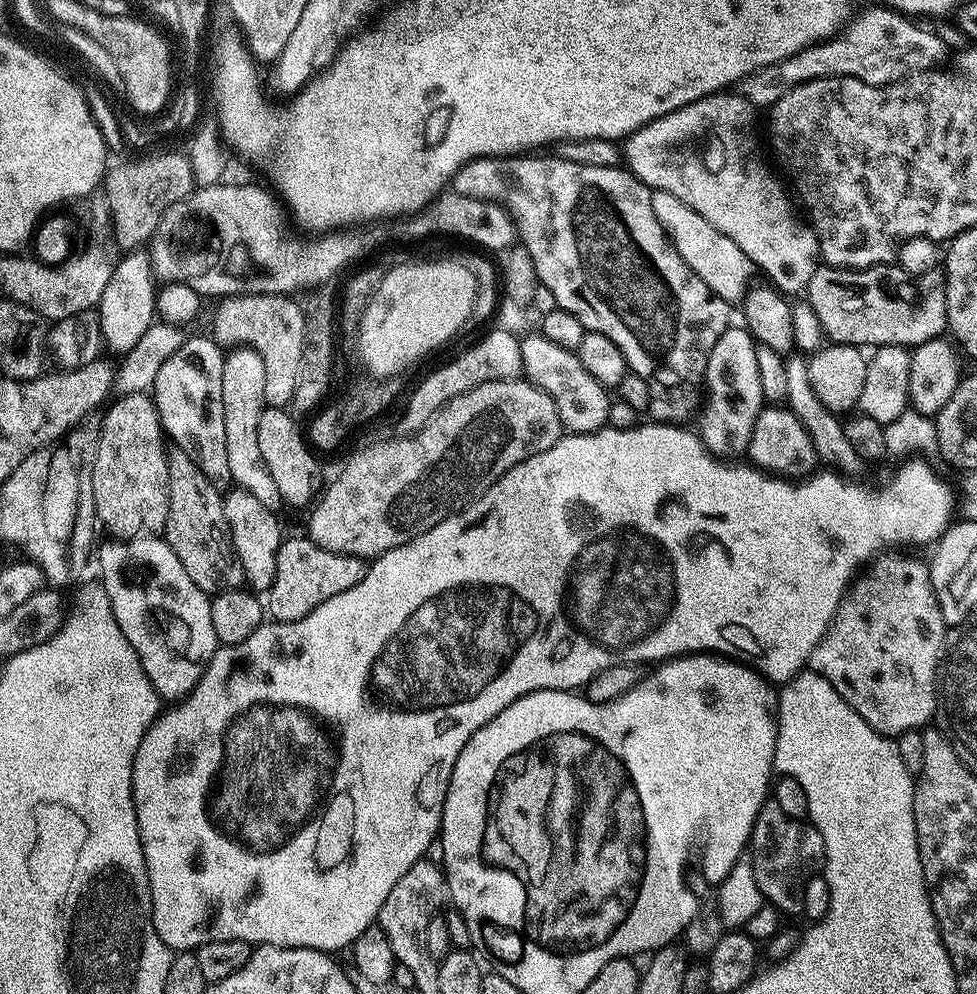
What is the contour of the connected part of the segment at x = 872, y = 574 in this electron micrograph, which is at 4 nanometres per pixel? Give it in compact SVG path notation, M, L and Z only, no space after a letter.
M892 554L877 555L875 559L849 583L844 596L840 599L840 604L836 607L836 613L833 614L832 620L828 623L828 628L824 631L824 636L821 637L819 642L814 646L814 650L808 659L807 667L811 669L811 671L818 673L822 678L826 678L826 682L830 682L830 686L834 686L834 690L838 690L838 694L842 694L844 701L846 701L870 727L896 738L899 737L901 732L923 729L925 725L935 717L938 669L942 663L946 625L942 618L942 610L938 606L938 598L932 589L930 574L928 573L928 564L925 563L925 561L915 560L912 556L888 555Z

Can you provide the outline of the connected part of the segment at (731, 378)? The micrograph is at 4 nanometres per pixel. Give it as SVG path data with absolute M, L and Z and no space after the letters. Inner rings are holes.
M729 326L722 338L714 342L714 350L708 359L706 399L702 404L700 428L698 427L698 435L713 457L743 457L748 451L754 422L766 404L762 382L758 382L757 347L756 341L743 326Z

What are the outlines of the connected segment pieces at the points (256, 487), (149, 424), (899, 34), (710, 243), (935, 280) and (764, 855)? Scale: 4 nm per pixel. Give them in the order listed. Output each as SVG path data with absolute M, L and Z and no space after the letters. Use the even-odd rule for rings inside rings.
M235 348L225 355L222 370L222 410L226 418L226 459L230 461L232 484L246 490L246 494L254 494L254 498L258 498L258 502L262 502L262 506L276 510L282 504L278 486L274 483L274 478L270 478L270 470L266 466L266 462L262 460L262 449L258 446L258 418L266 407L265 390L266 366L262 366L262 358L258 358L258 354L252 348Z
M131 392L128 396L116 398L108 413L104 416L104 421L99 421L100 437L96 447L96 457L94 458L94 470L92 471L92 489L94 490L94 506L96 507L96 519L99 527L109 532L109 537L117 541L135 540L153 534L163 533L166 526L166 514L168 513L168 454L166 451L166 434L160 426L160 415L156 413L156 405L151 395L142 392Z
M888 6L868 8L858 13L844 29L841 27L835 34L808 43L782 62L774 62L762 70L751 72L740 81L739 93L747 97L757 109L768 110L778 102L778 98L782 98L782 94L794 86L818 78L849 76L867 84L887 84L894 76L892 67L907 52L936 52L940 48L940 40L934 33L911 24L907 18L907 15Z
M653 191L652 205L654 218L658 218L682 262L686 262L686 266L690 266L690 270L694 270L694 274L698 274L698 278L702 278L702 282L706 282L706 286L718 294L718 298L729 302L743 301L753 283L754 265L750 258L746 258L746 254L742 254L742 250L738 250L737 244L730 242L722 230L714 230L714 226L710 226L710 222L706 222L698 210L686 206L686 202L682 202L682 198L674 198L674 194Z
M895 262L869 268L817 266L806 295L833 344L919 346L943 337L948 326L946 286L940 270L912 276Z
M773 798L764 801L754 822L750 841L750 859L757 876L809 876L821 867L824 858L822 834L807 819L791 817Z

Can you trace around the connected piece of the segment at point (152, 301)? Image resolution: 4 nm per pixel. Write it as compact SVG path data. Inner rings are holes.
M132 250L124 254L120 261L115 261L110 282L106 282L106 290L102 290L98 305L100 338L107 351L109 348L117 354L129 352L138 342L138 338L146 334L156 316L157 291L152 275L152 259L147 251Z

